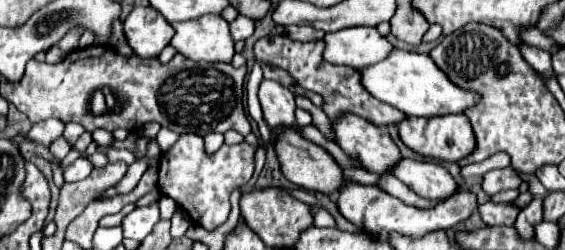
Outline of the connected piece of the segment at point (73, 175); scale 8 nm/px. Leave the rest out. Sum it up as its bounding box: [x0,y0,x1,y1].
[61,158,93,182]

